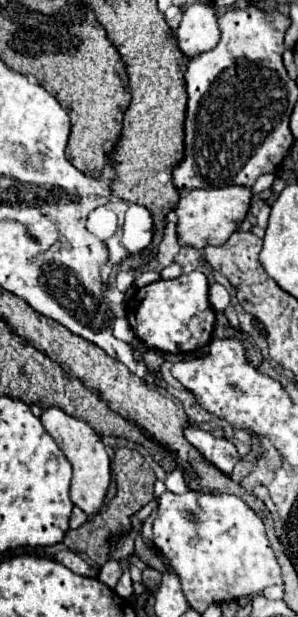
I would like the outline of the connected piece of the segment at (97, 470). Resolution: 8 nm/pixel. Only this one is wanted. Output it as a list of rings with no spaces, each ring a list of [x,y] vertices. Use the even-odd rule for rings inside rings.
[[[51,407],[45,409],[41,415],[41,423],[45,431],[55,439],[59,449],[65,453],[69,463],[73,465],[73,479],[71,479],[71,501],[83,509],[87,515],[97,513],[103,507],[105,493],[111,483],[111,467],[109,467],[109,455],[105,451],[105,445],[101,443],[101,437],[81,419],[67,415],[65,411]]]

